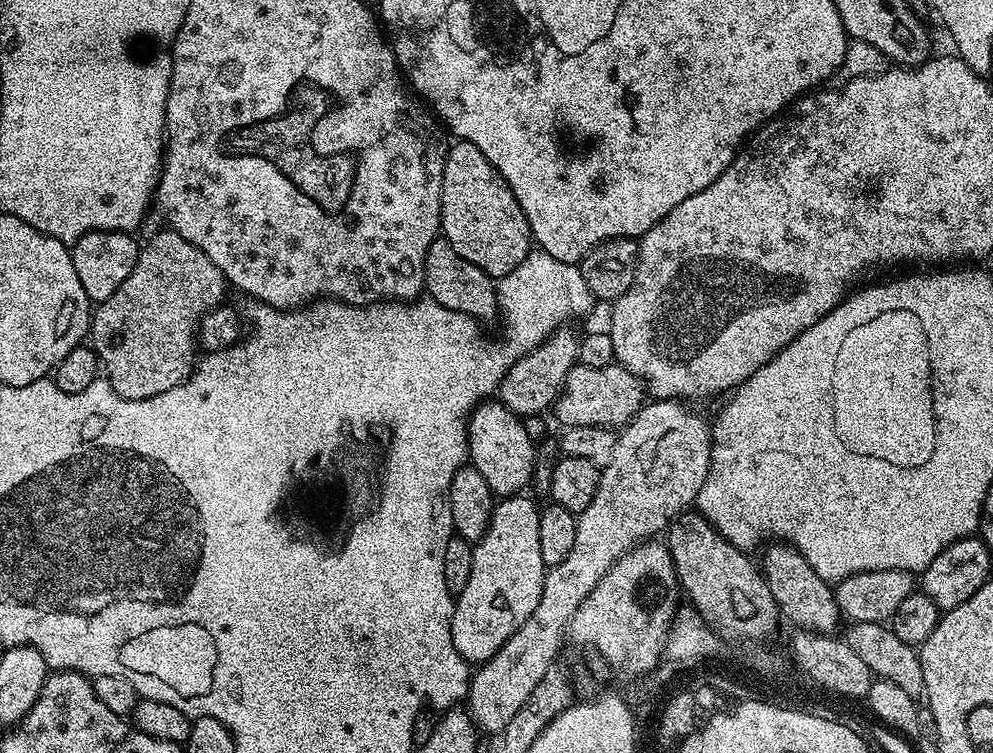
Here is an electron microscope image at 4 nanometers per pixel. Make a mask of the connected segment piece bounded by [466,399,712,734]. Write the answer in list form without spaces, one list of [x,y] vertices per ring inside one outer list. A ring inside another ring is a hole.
[[[653,399],[651,402],[645,403],[644,407],[641,408],[640,411],[636,413],[635,418],[633,418],[633,420],[629,420],[626,427],[623,429],[623,431],[621,431],[619,435],[617,435],[616,445],[614,446],[614,450],[612,451],[612,457],[609,458],[609,460],[607,460],[606,463],[603,465],[603,468],[600,474],[600,485],[598,486],[598,490],[594,494],[594,502],[590,502],[590,506],[586,506],[586,510],[584,512],[579,513],[579,515],[577,515],[576,517],[576,534],[574,536],[574,547],[572,550],[570,550],[570,554],[566,556],[563,562],[561,562],[558,566],[554,566],[553,568],[547,569],[546,575],[544,577],[544,590],[542,592],[542,599],[540,600],[538,606],[534,610],[534,614],[530,614],[530,618],[526,618],[526,622],[523,624],[523,626],[519,628],[517,632],[515,632],[515,634],[513,634],[513,636],[511,636],[506,641],[506,643],[504,643],[500,647],[500,649],[498,650],[498,654],[496,656],[493,656],[492,659],[486,660],[484,661],[483,664],[479,665],[479,667],[475,669],[474,675],[471,677],[470,683],[468,685],[468,695],[466,697],[466,708],[467,708],[467,711],[470,713],[473,721],[475,721],[475,723],[479,725],[479,727],[483,729],[483,731],[485,728],[485,730],[488,732],[496,732],[496,734],[503,733],[504,727],[510,722],[510,718],[514,718],[514,714],[518,714],[518,710],[522,710],[522,702],[526,702],[526,698],[530,698],[530,690],[534,690],[534,686],[538,686],[538,682],[542,682],[542,674],[546,674],[546,670],[550,667],[553,667],[555,660],[552,660],[552,659],[554,659],[555,656],[559,654],[560,643],[563,642],[564,636],[566,640],[566,633],[569,631],[572,619],[574,618],[574,614],[578,610],[578,606],[582,606],[582,602],[586,602],[586,598],[590,594],[590,590],[594,590],[594,586],[598,586],[598,582],[602,582],[602,578],[604,577],[604,575],[608,573],[608,571],[611,570],[611,568],[614,565],[616,565],[616,563],[620,561],[620,559],[622,559],[628,553],[628,551],[631,550],[631,548],[636,547],[636,545],[641,542],[651,541],[653,537],[655,537],[655,536],[652,536],[655,534],[655,532],[661,531],[660,533],[663,533],[665,529],[669,527],[670,521],[673,519],[673,517],[675,517],[677,514],[683,513],[685,510],[691,509],[693,505],[695,505],[696,495],[702,490],[702,486],[706,482],[706,474],[710,470],[710,462],[712,461],[712,429],[710,427],[709,421],[707,422],[704,421],[703,418],[700,417],[698,413],[691,412],[691,410],[688,408],[691,408],[691,407],[689,407],[687,403],[684,403],[678,400]]]

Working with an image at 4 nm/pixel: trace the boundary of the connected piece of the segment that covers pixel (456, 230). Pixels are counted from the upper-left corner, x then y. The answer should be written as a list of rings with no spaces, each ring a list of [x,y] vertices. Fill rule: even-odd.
[[[457,139],[455,143],[449,147],[442,178],[440,226],[443,239],[448,240],[450,246],[454,246],[454,250],[466,258],[466,262],[474,262],[474,266],[478,266],[486,275],[493,278],[505,276],[527,261],[534,248],[534,234],[512,188],[502,178],[500,171],[489,162],[486,154],[482,154],[482,150],[478,150],[478,146],[468,140]]]

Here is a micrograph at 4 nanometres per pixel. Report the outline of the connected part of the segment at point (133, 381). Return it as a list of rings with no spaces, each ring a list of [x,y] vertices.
[[[163,231],[143,241],[130,278],[126,278],[110,298],[99,301],[92,313],[91,347],[100,359],[103,375],[124,400],[145,400],[160,394],[160,388],[169,392],[168,384],[176,389],[184,383],[180,376],[189,379],[184,372],[191,377],[194,370],[188,366],[188,360],[195,364],[198,360],[200,320],[213,308],[221,307],[223,300],[220,299],[226,289],[224,274],[210,262],[210,258],[206,258],[206,254],[202,254],[202,250],[198,250],[198,246],[186,242],[186,238],[177,232]]]

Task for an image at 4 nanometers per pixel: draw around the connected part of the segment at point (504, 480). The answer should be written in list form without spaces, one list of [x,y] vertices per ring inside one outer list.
[[[484,402],[472,413],[466,427],[471,467],[486,478],[492,493],[500,498],[523,493],[536,468],[534,438],[528,432],[525,421],[499,402]]]

